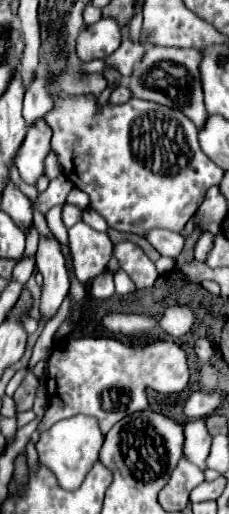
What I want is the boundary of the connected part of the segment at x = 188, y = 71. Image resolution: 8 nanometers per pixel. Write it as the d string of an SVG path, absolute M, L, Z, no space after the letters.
M152 47L146 51L144 59L136 65L134 75L128 79L128 87L134 97L154 101L172 109L180 109L198 129L204 127L208 111L204 107L202 79L200 79L202 53L196 49L176 49L176 47Z

